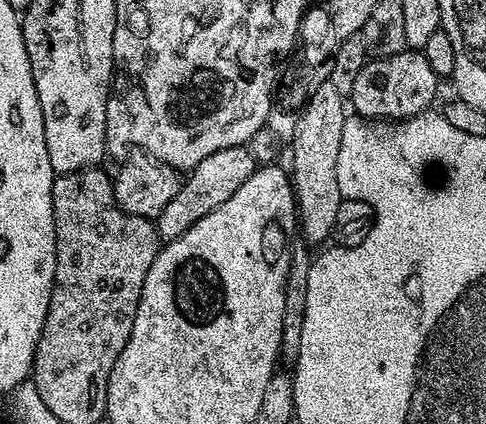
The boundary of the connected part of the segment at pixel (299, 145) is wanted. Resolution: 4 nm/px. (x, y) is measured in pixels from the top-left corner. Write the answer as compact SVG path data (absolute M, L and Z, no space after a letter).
M331 83L318 87L318 91L314 91L314 95L306 103L306 107L302 111L302 115L298 119L298 127L294 127L294 139L290 146L290 157L292 153L292 169L290 168L290 176L292 178L292 190L296 192L296 211L298 214L298 233L301 238L309 246L315 247L315 245L323 246L325 242L331 238L332 228L334 227L334 219L338 216L338 207L342 200L340 192L338 191L338 147L342 147L342 127L344 126L344 118L346 116L346 99L342 95L338 95L337 89L332 86Z

